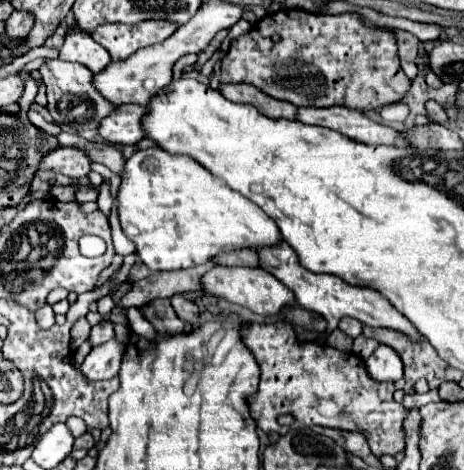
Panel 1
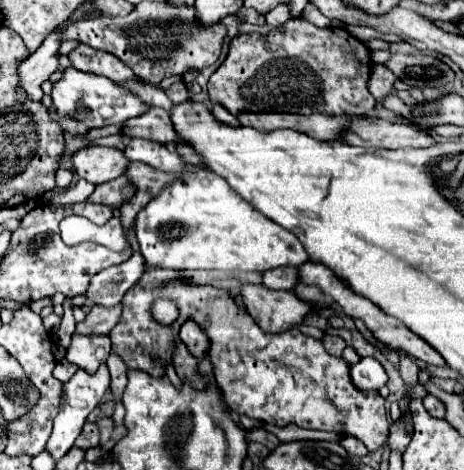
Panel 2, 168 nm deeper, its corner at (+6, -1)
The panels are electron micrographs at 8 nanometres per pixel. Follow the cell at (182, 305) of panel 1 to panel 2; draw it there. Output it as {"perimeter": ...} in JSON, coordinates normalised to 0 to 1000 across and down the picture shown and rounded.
{"perimeter":[[[414,679],[397,683],[397,691],[388,696],[388,721],[405,734],[405,743],[409,743],[409,751],[418,760],[435,760],[444,751],[444,743],[448,743],[444,709]]]}

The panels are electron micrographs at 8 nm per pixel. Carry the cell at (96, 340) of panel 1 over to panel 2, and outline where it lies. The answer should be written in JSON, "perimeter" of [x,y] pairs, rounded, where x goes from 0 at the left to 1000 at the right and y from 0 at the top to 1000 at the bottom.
{"perimeter":[[[155,713],[155,730],[142,747],[142,764],[190,794],[207,789],[237,755],[241,726],[233,713]]]}

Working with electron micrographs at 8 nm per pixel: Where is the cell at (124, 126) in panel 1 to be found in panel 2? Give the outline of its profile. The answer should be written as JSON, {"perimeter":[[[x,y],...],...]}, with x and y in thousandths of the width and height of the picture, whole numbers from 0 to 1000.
{"perimeter":[[[323,228],[315,240],[284,249],[272,257],[263,274],[263,291],[272,296],[319,296],[341,304],[379,304],[379,283],[371,279],[371,257],[362,253],[362,236],[349,228]]]}

